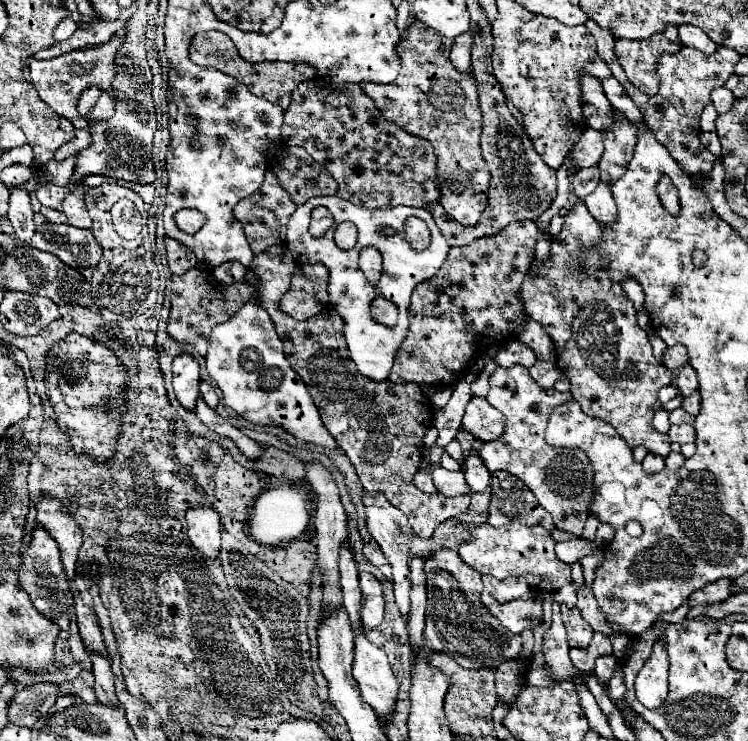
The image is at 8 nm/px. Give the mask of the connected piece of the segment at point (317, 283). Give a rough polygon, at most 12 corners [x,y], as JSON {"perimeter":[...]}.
{"perimeter":[[297,265],[279,309],[305,321],[325,309],[327,269]]}

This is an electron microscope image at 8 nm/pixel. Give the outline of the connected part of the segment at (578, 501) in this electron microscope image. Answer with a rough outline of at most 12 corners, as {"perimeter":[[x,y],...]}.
{"perimeter":[[525,367],[489,375],[505,415],[483,443],[487,469],[519,477],[559,531],[583,533],[593,467],[545,443],[571,393],[539,387]]}

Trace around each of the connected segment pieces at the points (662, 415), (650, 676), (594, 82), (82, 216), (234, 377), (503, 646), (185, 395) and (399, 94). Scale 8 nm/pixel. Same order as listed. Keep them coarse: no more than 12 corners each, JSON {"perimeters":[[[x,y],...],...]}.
{"perimeters":[[[659,409],[653,415],[657,431],[669,431],[669,413]],[[661,643],[637,673],[635,695],[661,705],[669,693],[667,653]],[[583,73],[581,107],[587,125],[611,126],[611,103],[601,81]],[[81,183],[67,195],[63,213],[69,225],[91,227]],[[251,301],[211,331],[207,373],[253,425],[341,449]],[[457,551],[425,559],[425,645],[465,669],[521,653]],[[191,355],[173,361],[173,391],[195,411],[199,365]],[[413,21],[393,83],[363,83],[385,119],[433,145],[441,205],[487,207],[481,109],[453,39]]]}

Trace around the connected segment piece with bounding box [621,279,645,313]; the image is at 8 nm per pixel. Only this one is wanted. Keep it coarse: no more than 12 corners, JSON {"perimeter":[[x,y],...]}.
{"perimeter":[[625,279],[623,291],[637,313],[645,311],[643,289],[635,279]]}

